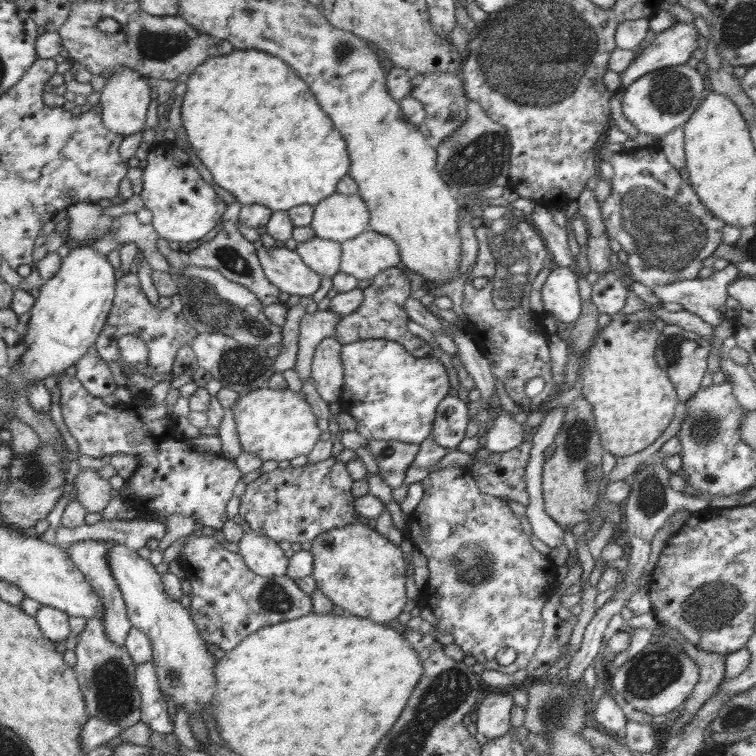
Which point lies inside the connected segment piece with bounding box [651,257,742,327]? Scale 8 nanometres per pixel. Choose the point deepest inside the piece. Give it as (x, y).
(706, 297)

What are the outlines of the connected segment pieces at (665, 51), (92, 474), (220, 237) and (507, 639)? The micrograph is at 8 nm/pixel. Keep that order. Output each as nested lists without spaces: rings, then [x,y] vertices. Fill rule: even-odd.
[[[677,22],[656,34],[654,41],[620,72],[621,87],[628,88],[640,76],[667,66],[694,63],[692,54],[698,50],[698,29],[694,23]]]
[[[82,468],[76,475],[74,488],[77,488],[78,502],[87,512],[101,512],[114,495],[108,479],[100,477],[98,471],[90,468]]]
[[[238,201],[228,205],[221,216],[222,226],[216,232],[216,236],[211,240],[200,241],[192,245],[190,252],[185,256],[186,261],[195,268],[208,268],[222,273],[228,280],[253,292],[263,305],[278,303],[281,290],[266,278],[254,243],[247,240],[238,229],[240,208],[241,204]]]
[[[450,466],[432,471],[421,481],[422,499],[408,516],[407,537],[427,558],[429,579],[420,595],[436,617],[435,630],[454,638],[466,657],[472,656],[486,670],[513,674],[526,669],[540,645],[544,622],[541,613],[556,587],[557,565],[542,555],[530,543],[530,536],[522,531],[520,519],[506,501],[478,490],[469,467]],[[502,648],[513,648],[518,655],[510,666],[500,666],[496,653]]]

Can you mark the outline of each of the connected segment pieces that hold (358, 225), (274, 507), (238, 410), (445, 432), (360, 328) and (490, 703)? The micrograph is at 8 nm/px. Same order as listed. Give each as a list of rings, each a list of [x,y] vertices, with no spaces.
[[[336,192],[313,207],[310,227],[320,238],[344,242],[369,229],[370,209],[358,195]]]
[[[336,457],[316,463],[306,463],[304,466],[276,468],[272,472],[261,473],[254,481],[246,485],[246,490],[239,497],[239,515],[248,522],[251,531],[262,533],[276,541],[308,542],[314,540],[319,534],[335,528],[342,528],[354,520],[355,502],[350,491],[355,480],[350,477],[346,463],[340,462]]]
[[[268,386],[254,389],[232,406],[236,417],[238,440],[242,450],[254,453],[265,460],[292,460],[302,454],[307,455],[320,441],[322,431],[316,425],[316,415],[304,396],[289,388],[274,390]]]
[[[449,395],[436,409],[432,438],[440,446],[457,449],[458,444],[466,436],[466,426],[470,421],[467,404],[458,397]]]
[[[394,266],[380,272],[373,278],[372,284],[362,290],[364,296],[360,306],[354,312],[340,318],[332,337],[343,345],[361,339],[386,339],[400,343],[408,353],[416,357],[431,356],[433,350],[428,342],[412,334],[406,326],[410,318],[404,303],[410,297],[410,281],[411,277],[401,266]]]
[[[492,693],[479,705],[476,714],[478,733],[486,739],[496,739],[508,735],[510,725],[510,712],[514,706],[511,694]]]

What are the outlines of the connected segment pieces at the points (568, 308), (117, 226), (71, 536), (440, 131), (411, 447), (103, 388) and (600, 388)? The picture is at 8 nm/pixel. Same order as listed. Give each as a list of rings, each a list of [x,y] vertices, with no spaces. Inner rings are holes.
[[[567,267],[552,268],[541,289],[543,307],[548,314],[564,323],[575,322],[582,312],[575,272]]]
[[[126,211],[126,213],[114,218],[112,229],[110,233],[102,235],[100,239],[92,243],[95,250],[101,254],[108,254],[115,249],[120,250],[124,244],[132,242],[144,253],[144,258],[153,271],[171,272],[171,265],[160,254],[156,246],[159,236],[152,223],[142,224],[138,220],[137,213]]]
[[[142,515],[132,519],[114,519],[98,521],[93,525],[83,523],[77,527],[59,525],[56,528],[56,544],[66,550],[70,543],[92,540],[118,542],[122,546],[137,551],[151,538],[162,540],[166,536],[166,527],[154,519],[145,520]]]
[[[416,74],[412,78],[410,95],[416,97],[424,105],[426,111],[426,127],[430,136],[439,143],[452,137],[468,119],[466,106],[470,100],[464,92],[463,82],[459,74]]]
[[[368,440],[366,446],[371,451],[371,458],[377,462],[378,474],[392,488],[403,484],[404,472],[414,462],[419,450],[419,444],[396,440]]]
[[[84,355],[76,361],[75,377],[91,396],[104,398],[114,393],[117,385],[108,363],[99,355]]]
[[[646,309],[614,317],[596,334],[586,353],[581,393],[592,404],[601,445],[615,457],[648,448],[681,410],[676,387],[654,358],[658,336],[666,325]]]

